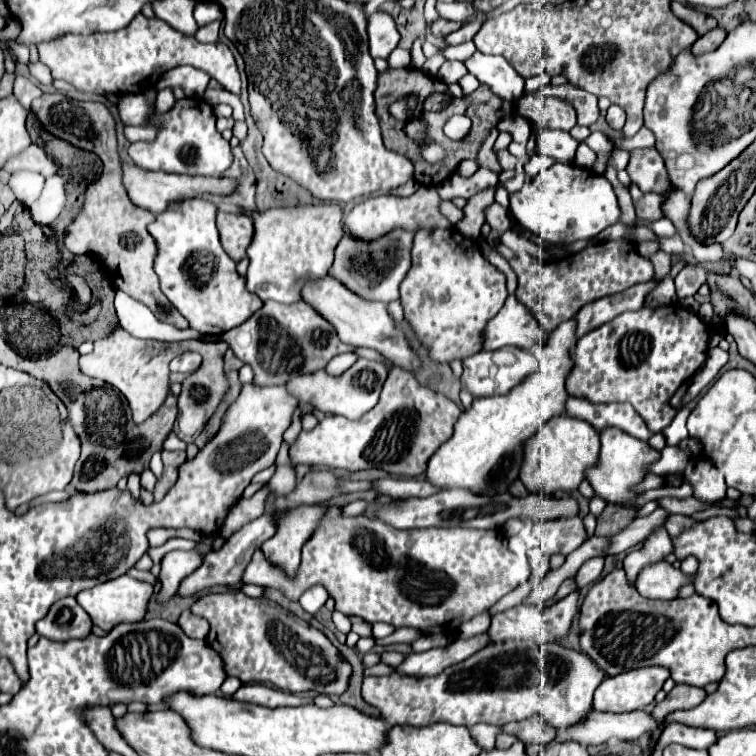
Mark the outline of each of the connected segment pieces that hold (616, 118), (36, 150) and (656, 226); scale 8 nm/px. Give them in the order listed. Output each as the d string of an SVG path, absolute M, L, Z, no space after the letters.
M611 106L607 110L607 122L613 130L621 130L625 126L625 110L619 106Z
M29 146L23 154L19 154L13 160L9 160L7 166L5 166L5 170L7 172L31 170L31 172L39 172L43 176L57 176L59 174L57 164L39 146Z
M661 218L651 225L652 231L660 237L669 237L676 233L676 228L668 218Z

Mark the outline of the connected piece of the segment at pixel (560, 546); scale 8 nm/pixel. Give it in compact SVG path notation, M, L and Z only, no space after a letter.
M579 516L557 518L551 522L537 522L531 528L531 534L537 538L539 546L547 554L571 554L585 542L585 528Z

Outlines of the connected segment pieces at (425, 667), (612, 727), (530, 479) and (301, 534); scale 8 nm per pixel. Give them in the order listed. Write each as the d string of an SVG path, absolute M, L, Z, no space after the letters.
M481 634L481 636L473 636L469 640L455 640L445 648L433 648L433 650L421 652L421 654L413 652L403 660L403 664L399 664L395 668L395 672L401 676L415 676L415 678L435 676L441 670L445 670L457 662L463 662L465 658L475 654L485 644L487 644L487 634Z
M589 710L585 718L577 724L559 730L553 742L579 742L581 746L599 746L609 742L611 738L619 742L631 742L641 736L651 736L653 730L659 728L659 722L653 720L653 714L635 710L627 714L607 714L599 710Z
M559 416L531 442L527 444L527 458L523 460L523 474L519 476L521 482L529 492L541 494L541 496L555 496L555 494L573 494L579 490L581 482L587 480L585 470L597 466L599 462L599 434L593 426L589 426L583 420L571 418L571 416Z
M301 506L279 522L279 530L263 544L265 560L277 566L287 578L295 578L301 564L301 548L319 528L331 506Z

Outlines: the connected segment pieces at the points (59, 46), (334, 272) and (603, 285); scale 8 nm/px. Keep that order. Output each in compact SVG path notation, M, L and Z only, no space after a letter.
M141 14L131 22L131 26L117 30L115 34L91 34L89 38L71 34L67 38L59 38L57 42L43 42L39 44L39 58L45 66L51 68L55 78L65 80L89 94L141 94L141 90L147 92L155 88L157 80L167 70L183 64L209 72L211 78L215 78L225 90L237 96L241 94L241 76L237 62L225 44L201 44L195 38L187 38L185 34L171 30L167 22L159 18L149 20Z
M397 232L387 234L387 238L381 238L379 242L371 246L361 246L363 242L351 242L351 238L343 236L335 250L335 262L331 266L331 276L343 282L349 290L361 294L363 298L371 300L381 300L381 302L391 302L399 298L399 284L409 272L411 266L411 244L413 244L415 234L407 232Z
M629 240L601 242L597 246L587 246L577 254L567 254L555 260L539 260L529 252L515 252L511 268L519 278L519 288L515 294L517 300L535 314L547 332L555 330L563 320L575 316L583 304L623 292L633 284L653 278L653 262L641 256Z

